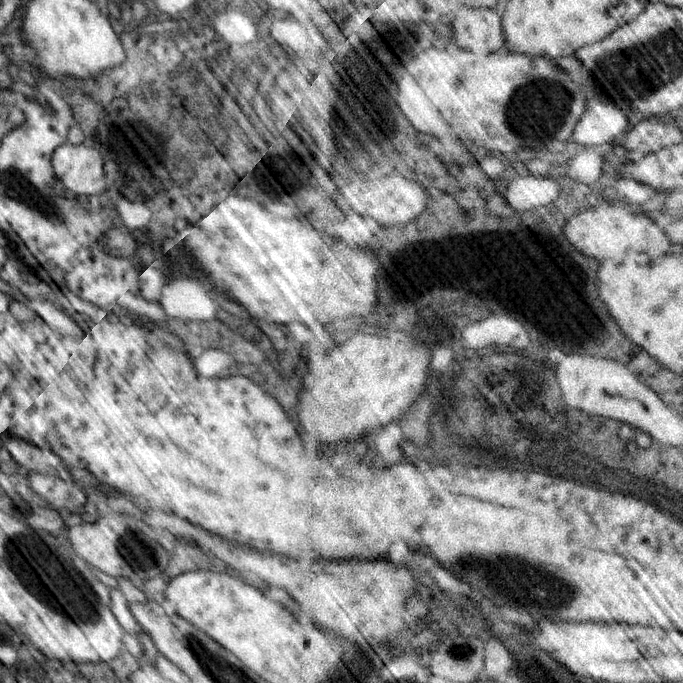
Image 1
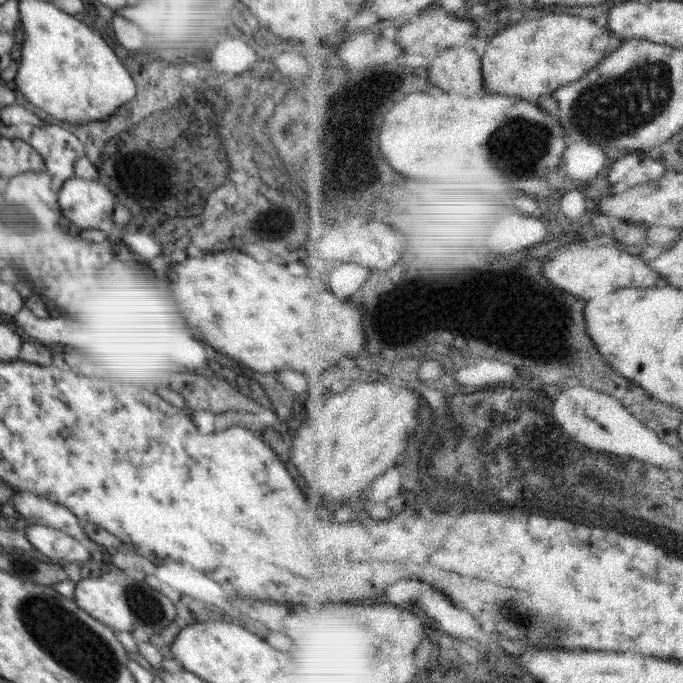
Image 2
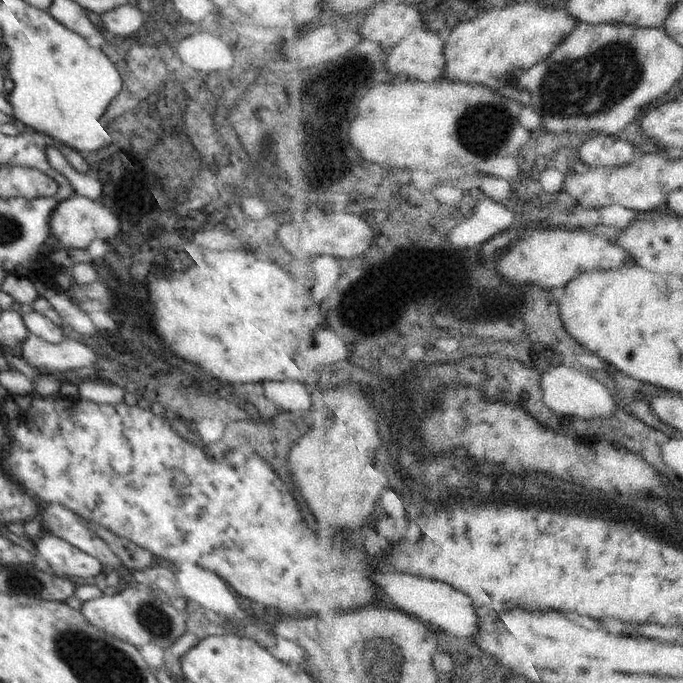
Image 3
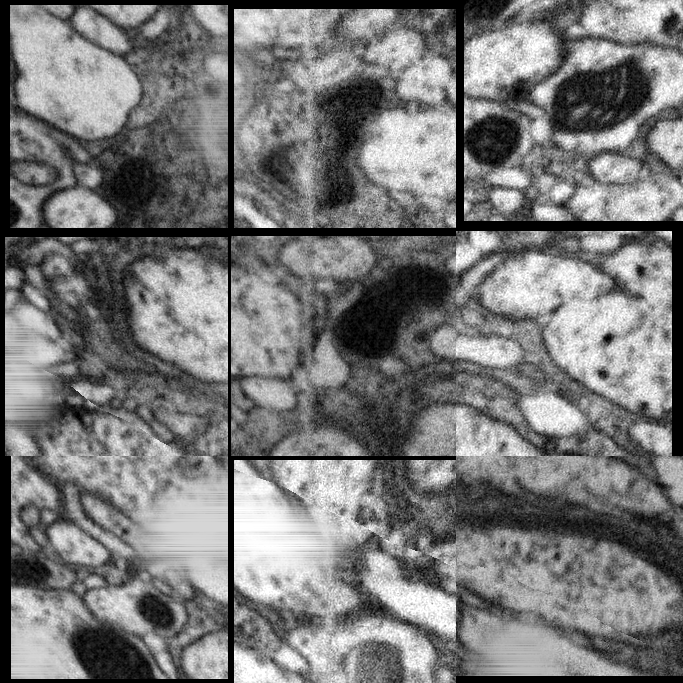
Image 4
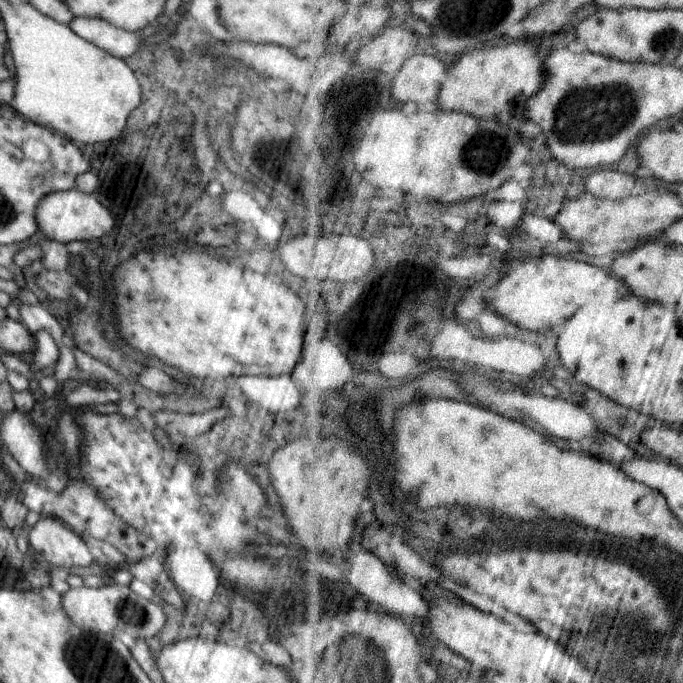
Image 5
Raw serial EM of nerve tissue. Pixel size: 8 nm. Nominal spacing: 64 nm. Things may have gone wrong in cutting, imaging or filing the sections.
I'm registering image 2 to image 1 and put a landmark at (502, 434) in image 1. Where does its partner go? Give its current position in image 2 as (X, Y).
(504, 471)

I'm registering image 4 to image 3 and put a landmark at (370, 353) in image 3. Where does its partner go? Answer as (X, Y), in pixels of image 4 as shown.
(374, 373)

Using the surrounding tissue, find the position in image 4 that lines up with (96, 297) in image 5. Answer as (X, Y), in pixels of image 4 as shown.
(92, 301)

